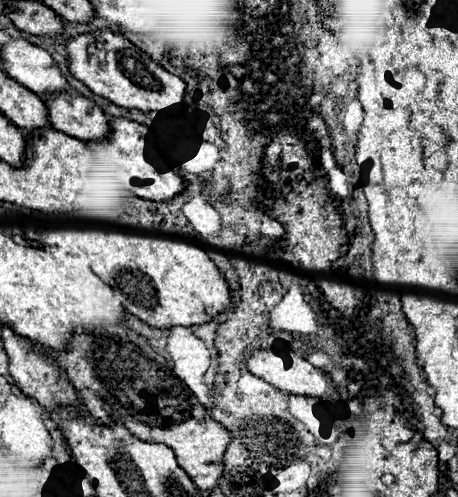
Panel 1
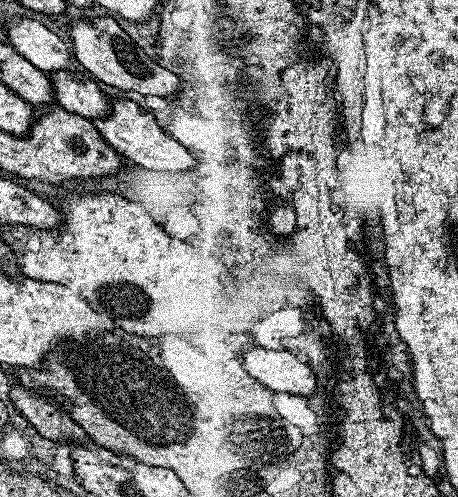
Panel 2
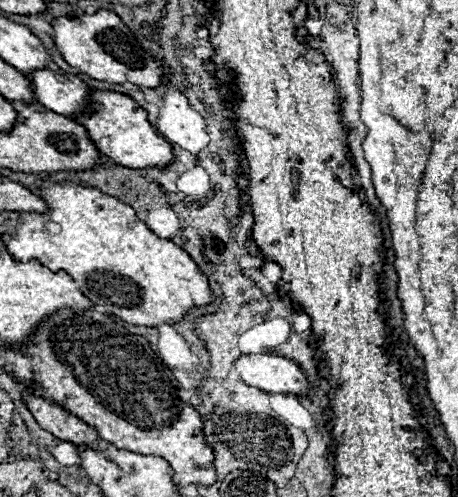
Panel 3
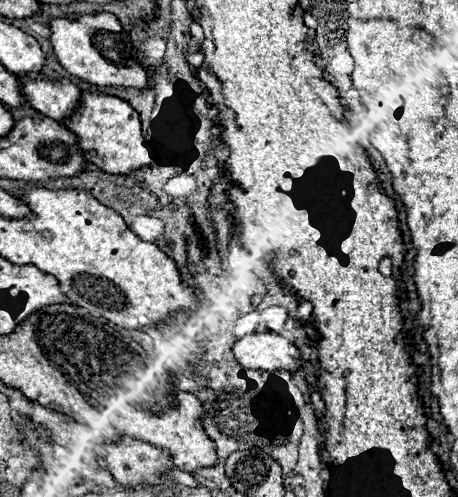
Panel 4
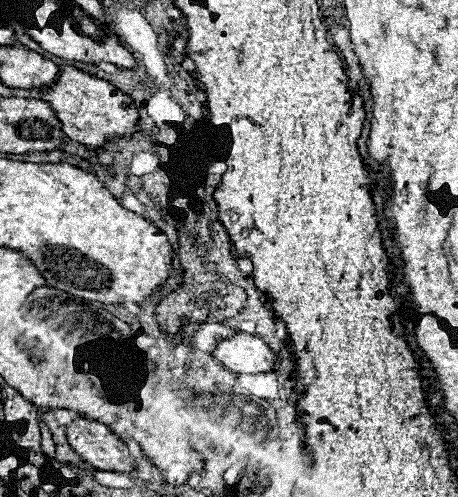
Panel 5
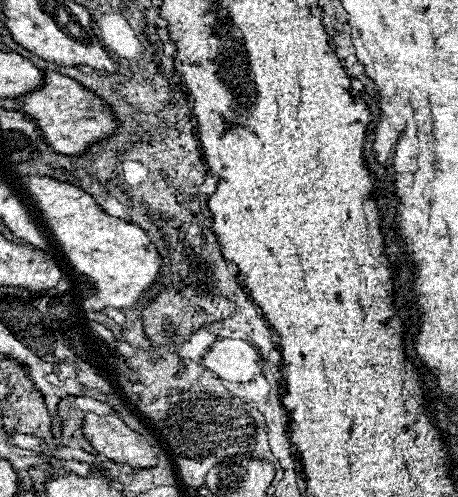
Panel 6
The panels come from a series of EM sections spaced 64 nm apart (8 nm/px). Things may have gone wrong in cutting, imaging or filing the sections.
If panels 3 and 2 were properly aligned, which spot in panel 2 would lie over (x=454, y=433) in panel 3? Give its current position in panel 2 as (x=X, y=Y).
(x=443, y=427)

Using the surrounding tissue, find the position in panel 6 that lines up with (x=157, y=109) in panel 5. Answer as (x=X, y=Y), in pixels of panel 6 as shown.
(x=150, y=120)

